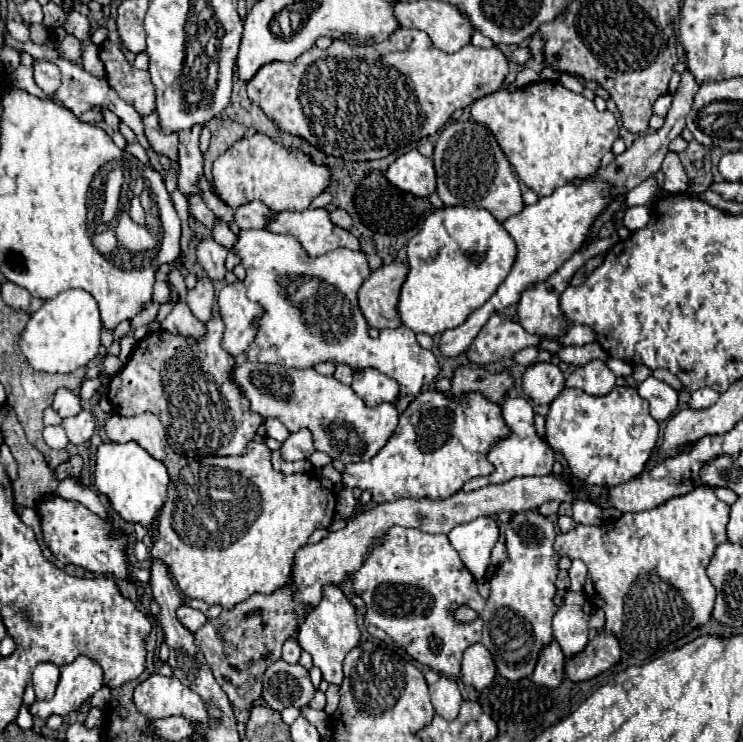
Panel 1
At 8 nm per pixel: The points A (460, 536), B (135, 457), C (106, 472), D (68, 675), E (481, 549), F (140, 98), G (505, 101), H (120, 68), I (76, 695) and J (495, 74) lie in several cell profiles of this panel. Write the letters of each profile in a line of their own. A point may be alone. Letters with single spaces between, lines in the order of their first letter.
A E
B C
D I
F H
G
J

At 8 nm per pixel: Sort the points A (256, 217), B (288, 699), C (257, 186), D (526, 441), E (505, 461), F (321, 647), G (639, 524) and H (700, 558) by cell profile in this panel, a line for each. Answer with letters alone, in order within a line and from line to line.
A
B
C
D E
F
G H

